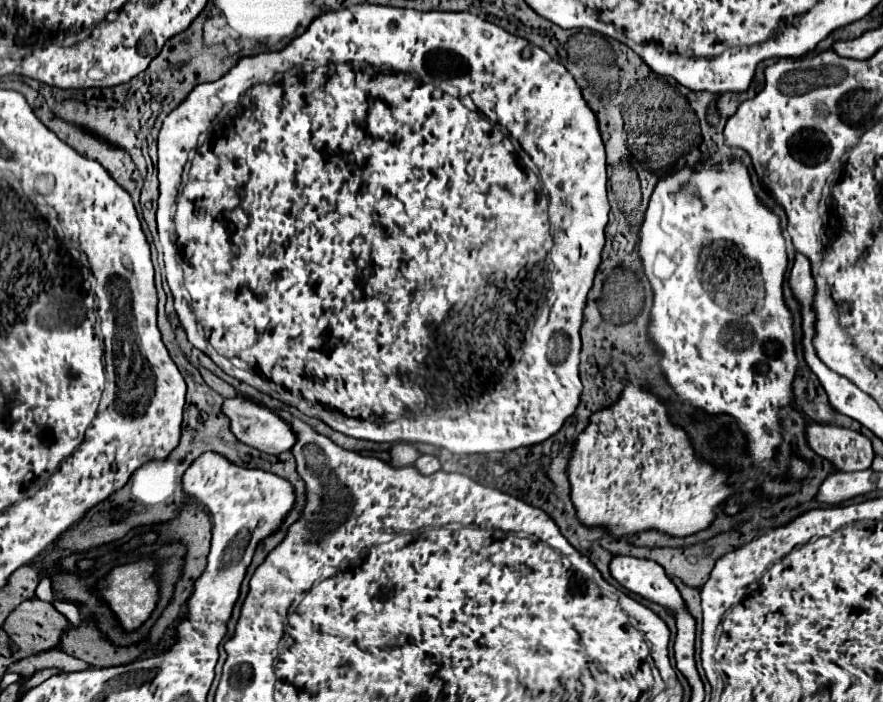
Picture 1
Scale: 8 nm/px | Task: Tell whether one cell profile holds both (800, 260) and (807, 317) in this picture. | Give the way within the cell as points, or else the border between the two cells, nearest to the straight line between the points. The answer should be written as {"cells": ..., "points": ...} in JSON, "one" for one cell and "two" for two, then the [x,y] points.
{"cells":"one","points":[[803,283]]}

